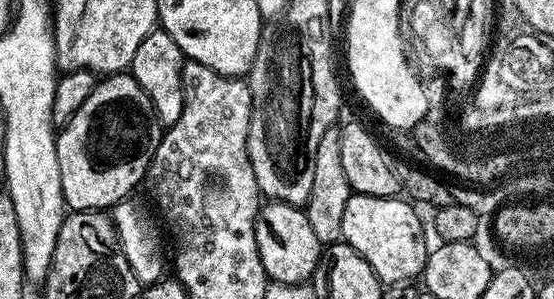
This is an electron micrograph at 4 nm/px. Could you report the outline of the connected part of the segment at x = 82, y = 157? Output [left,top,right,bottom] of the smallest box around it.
[56,70,163,212]

